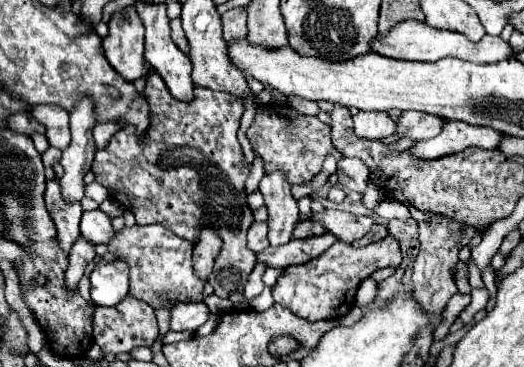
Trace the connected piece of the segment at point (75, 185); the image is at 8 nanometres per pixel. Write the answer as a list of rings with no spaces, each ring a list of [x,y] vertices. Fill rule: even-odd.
[[[84,98],[76,104],[74,112],[70,114],[70,130],[72,130],[72,142],[64,150],[60,164],[64,166],[64,176],[60,178],[62,194],[66,200],[82,200],[84,198],[84,174],[92,166],[94,158],[94,140],[92,140],[92,128],[94,128],[94,104],[92,100]]]

